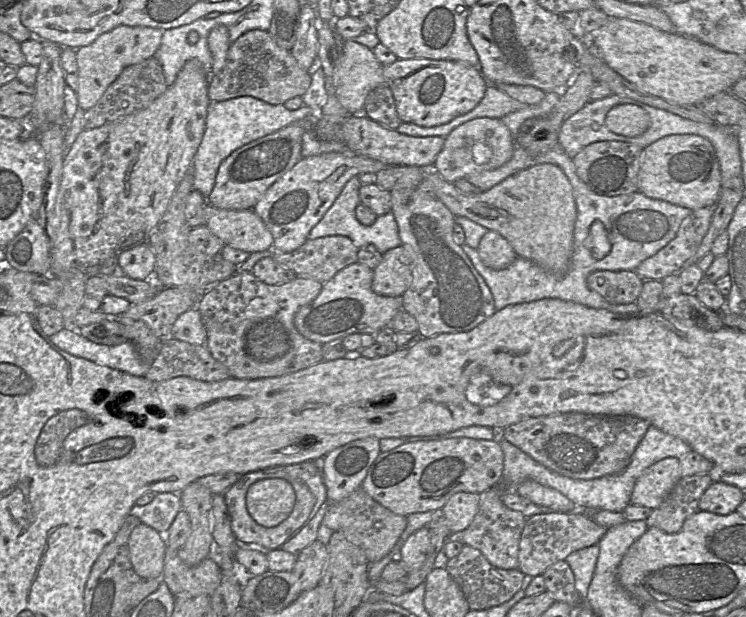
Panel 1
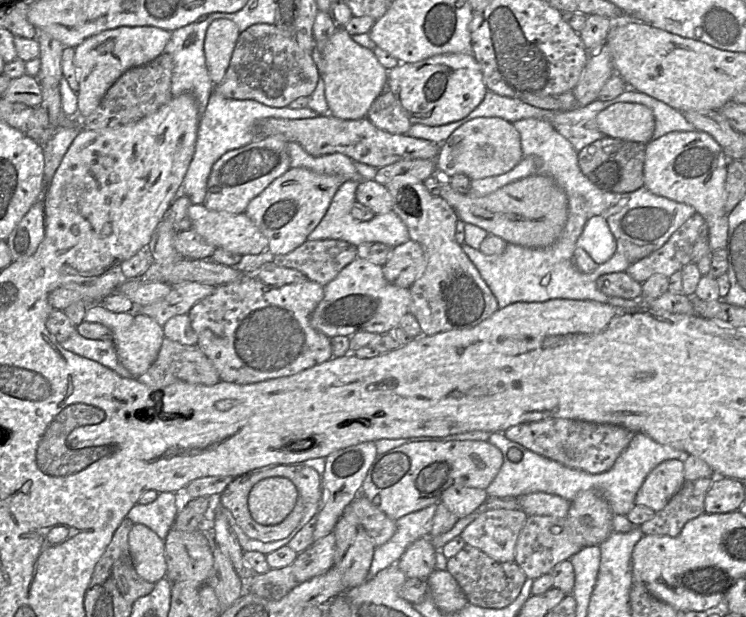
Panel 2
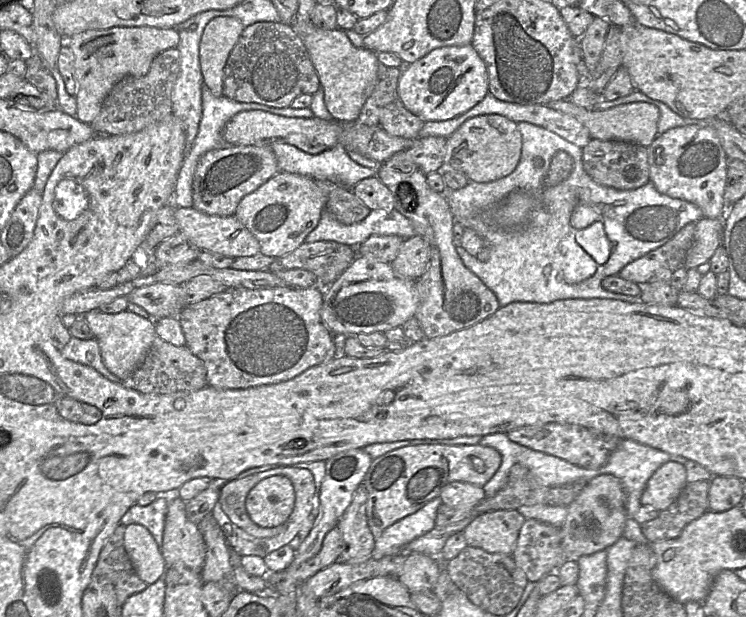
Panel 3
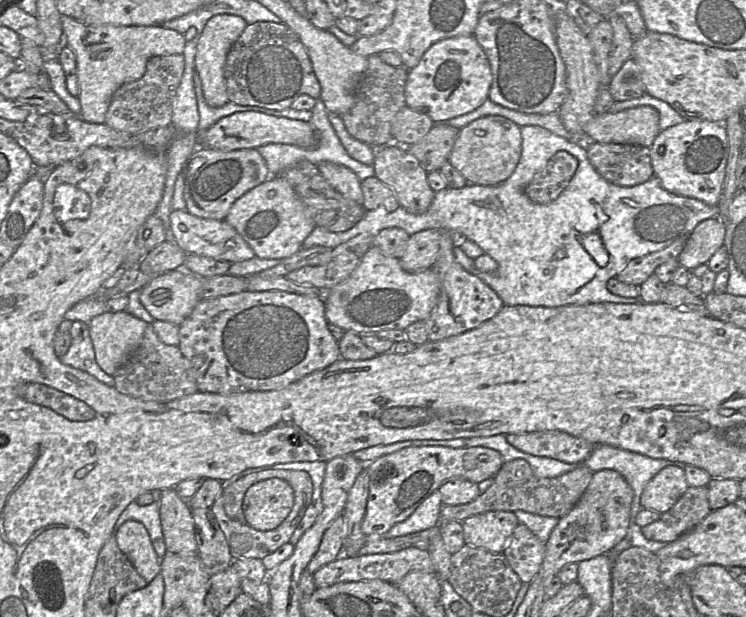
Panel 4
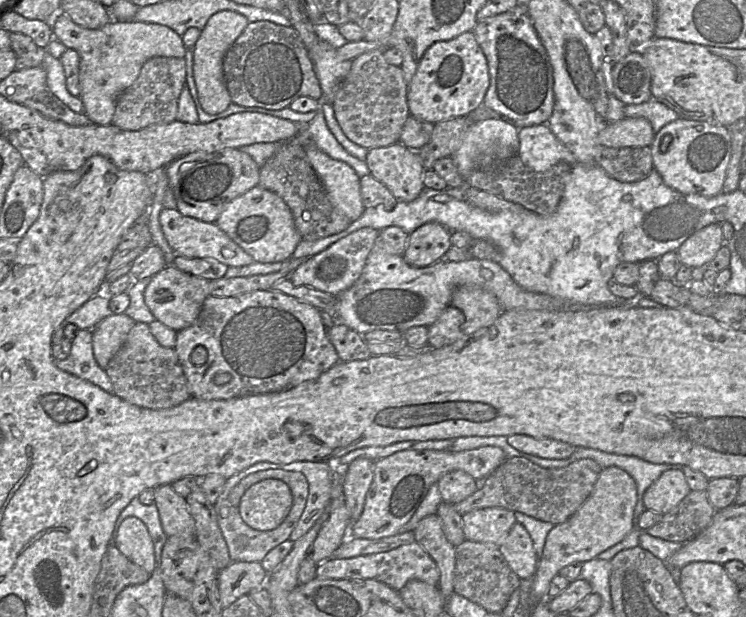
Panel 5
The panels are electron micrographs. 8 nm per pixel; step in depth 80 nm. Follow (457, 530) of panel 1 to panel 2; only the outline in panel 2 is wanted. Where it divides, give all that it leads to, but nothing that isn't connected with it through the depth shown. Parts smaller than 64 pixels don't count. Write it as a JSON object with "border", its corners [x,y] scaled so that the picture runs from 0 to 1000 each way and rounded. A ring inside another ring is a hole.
{"border":[[[606,786],[594,797],[588,815],[594,815],[614,840],[621,840],[638,827],[653,807],[650,793]]]}

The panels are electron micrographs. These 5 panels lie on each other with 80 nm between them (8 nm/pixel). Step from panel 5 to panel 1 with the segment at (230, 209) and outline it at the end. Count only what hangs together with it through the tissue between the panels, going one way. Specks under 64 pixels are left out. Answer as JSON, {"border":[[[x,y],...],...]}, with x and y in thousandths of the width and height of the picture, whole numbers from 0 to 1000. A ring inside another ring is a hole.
{"border":[[[452,246],[406,254],[358,306],[338,340],[363,376],[365,404],[391,408],[409,394],[417,371],[440,342],[471,287],[483,280],[505,280],[517,271],[517,266],[495,254],[464,253]]]}

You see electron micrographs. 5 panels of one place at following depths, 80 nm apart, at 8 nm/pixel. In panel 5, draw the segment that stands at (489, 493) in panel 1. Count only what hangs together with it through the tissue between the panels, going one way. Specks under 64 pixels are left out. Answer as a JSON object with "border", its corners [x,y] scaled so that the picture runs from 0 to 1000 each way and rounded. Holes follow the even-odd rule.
{"border":[[[655,822],[618,835],[619,861],[626,875],[669,883],[692,848],[689,830]]]}

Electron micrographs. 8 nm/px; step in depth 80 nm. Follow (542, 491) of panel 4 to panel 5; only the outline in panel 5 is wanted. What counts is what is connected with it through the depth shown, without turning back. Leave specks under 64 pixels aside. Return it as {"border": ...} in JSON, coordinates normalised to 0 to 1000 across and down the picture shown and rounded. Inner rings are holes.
{"border":[[[680,741],[650,775],[645,791],[625,809],[606,818],[617,835],[638,825],[669,822],[747,851],[765,838],[786,812],[806,762],[807,757],[792,742],[773,744],[752,759],[728,759],[701,741]]]}

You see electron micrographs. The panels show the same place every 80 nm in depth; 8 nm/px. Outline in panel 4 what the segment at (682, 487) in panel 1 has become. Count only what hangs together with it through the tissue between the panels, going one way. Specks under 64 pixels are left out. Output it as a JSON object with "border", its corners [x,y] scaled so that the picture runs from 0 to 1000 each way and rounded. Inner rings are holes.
{"border":[[[924,788],[899,825],[887,831],[882,843],[859,854],[859,862],[871,875],[894,882],[929,857],[953,828],[948,788]]]}

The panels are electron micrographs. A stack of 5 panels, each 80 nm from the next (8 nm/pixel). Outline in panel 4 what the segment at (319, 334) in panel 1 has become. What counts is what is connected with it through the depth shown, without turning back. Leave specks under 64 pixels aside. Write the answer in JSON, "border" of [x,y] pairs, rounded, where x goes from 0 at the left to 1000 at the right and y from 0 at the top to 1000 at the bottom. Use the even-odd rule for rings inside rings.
{"border":[[[499,399],[464,454],[436,473],[436,512],[441,525],[481,543],[503,541],[517,533],[543,535],[550,525],[570,520],[575,514],[588,476],[590,452],[580,434],[556,442],[546,441],[539,434],[536,420],[519,415],[507,400]]]}

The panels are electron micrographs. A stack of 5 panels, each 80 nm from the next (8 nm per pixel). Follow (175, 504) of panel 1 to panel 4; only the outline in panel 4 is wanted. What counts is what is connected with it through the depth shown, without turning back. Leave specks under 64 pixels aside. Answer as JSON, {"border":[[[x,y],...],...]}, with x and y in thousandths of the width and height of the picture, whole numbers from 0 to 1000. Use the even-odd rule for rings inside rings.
{"border":[[[177,812],[157,841],[153,851],[153,864],[170,843],[189,846],[194,853],[204,883],[216,908],[224,893],[216,856],[213,825],[213,812],[206,812],[200,818],[186,818],[184,812]]]}

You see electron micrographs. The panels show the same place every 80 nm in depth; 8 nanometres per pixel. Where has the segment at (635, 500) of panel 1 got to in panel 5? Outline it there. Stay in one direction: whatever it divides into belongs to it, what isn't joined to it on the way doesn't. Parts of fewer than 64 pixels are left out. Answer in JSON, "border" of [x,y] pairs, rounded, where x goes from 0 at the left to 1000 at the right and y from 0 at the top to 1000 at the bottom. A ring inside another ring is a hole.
{"border":[[[914,762],[889,765],[863,797],[866,825],[890,835],[906,822],[926,796]]]}

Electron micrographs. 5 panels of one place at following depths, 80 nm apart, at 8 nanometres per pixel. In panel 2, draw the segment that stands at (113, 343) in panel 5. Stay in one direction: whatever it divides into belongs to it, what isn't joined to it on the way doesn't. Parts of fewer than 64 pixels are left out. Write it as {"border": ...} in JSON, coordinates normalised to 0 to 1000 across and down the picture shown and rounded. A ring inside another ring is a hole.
{"border":[[[134,491],[118,496],[111,520],[138,525],[150,536],[157,580],[177,611],[185,611],[198,600],[210,580],[220,549],[218,532],[200,512],[182,504],[149,506],[137,498]]]}

